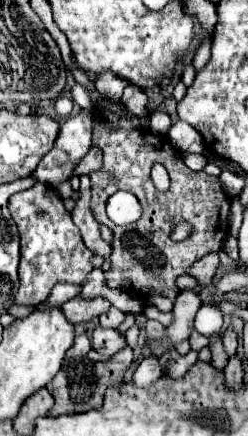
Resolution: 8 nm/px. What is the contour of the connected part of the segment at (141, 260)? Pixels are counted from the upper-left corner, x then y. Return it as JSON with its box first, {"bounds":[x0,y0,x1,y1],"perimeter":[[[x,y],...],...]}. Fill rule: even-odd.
{"bounds":[89,99,229,299],"perimeter":[[[103,99],[101,105],[95,105],[93,111],[93,145],[97,145],[103,153],[103,169],[89,173],[91,179],[91,209],[99,223],[107,225],[113,233],[113,253],[111,253],[111,269],[105,273],[109,287],[121,287],[129,289],[133,293],[149,295],[149,291],[159,291],[161,295],[175,299],[179,289],[175,285],[175,279],[187,269],[199,261],[203,255],[219,251],[227,237],[227,217],[229,217],[229,197],[221,189],[221,183],[217,177],[207,175],[205,171],[191,171],[177,149],[173,149],[167,141],[151,137],[153,133],[137,129],[131,125],[129,119],[119,117],[119,113],[113,113],[105,109],[105,103],[109,99]],[[153,163],[161,163],[171,177],[171,187],[165,193],[159,193],[151,179],[149,169]],[[109,175],[115,175],[117,181],[113,181]],[[119,189],[133,191],[139,203],[143,205],[143,217],[139,223],[133,223],[129,227],[115,225],[107,213],[105,203],[107,199],[117,193]],[[177,223],[191,223],[193,233],[189,239],[177,243],[171,241],[169,231]]]}

